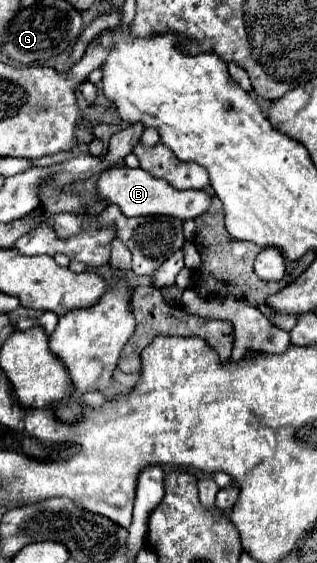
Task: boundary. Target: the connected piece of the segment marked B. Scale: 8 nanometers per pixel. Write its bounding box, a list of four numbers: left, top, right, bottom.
[97,166,211,220]

